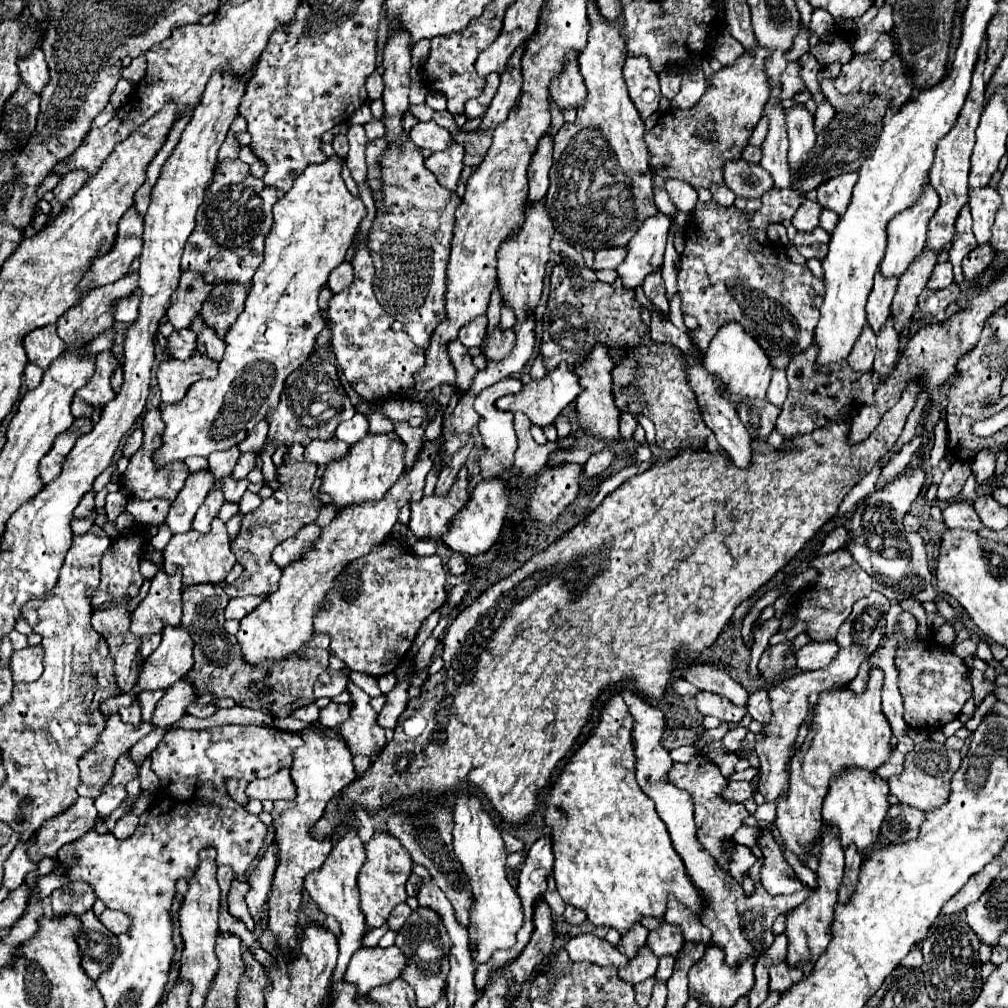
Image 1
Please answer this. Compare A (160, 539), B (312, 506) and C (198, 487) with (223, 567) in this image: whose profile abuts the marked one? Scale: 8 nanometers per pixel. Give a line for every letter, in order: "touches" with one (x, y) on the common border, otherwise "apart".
A: touches (167, 543)
B: touches (232, 551)
C: touches (182, 532)

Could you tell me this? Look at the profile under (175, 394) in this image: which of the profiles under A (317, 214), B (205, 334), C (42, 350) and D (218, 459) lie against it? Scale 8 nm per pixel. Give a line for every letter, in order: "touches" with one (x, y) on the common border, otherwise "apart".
A: touches (191, 384)
B: touches (207, 356)
C: apart
D: apart

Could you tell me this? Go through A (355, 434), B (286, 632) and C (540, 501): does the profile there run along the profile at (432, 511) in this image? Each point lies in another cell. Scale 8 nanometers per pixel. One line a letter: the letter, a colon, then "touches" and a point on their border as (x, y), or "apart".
A: apart
B: touches (414, 500)
C: apart

